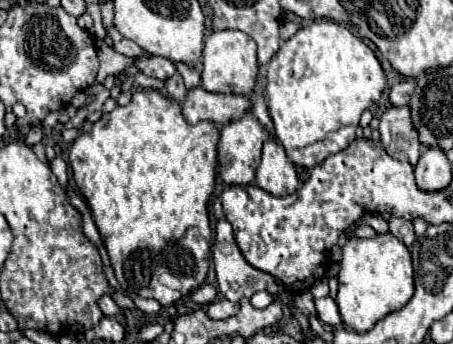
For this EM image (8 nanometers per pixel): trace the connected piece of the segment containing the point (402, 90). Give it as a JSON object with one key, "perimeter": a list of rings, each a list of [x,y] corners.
{"perimeter":[[[401,81],[401,83],[393,85],[393,87],[391,87],[391,93],[389,93],[391,105],[393,105],[393,107],[403,107],[403,105],[407,105],[413,91],[415,91],[415,81]]]}

